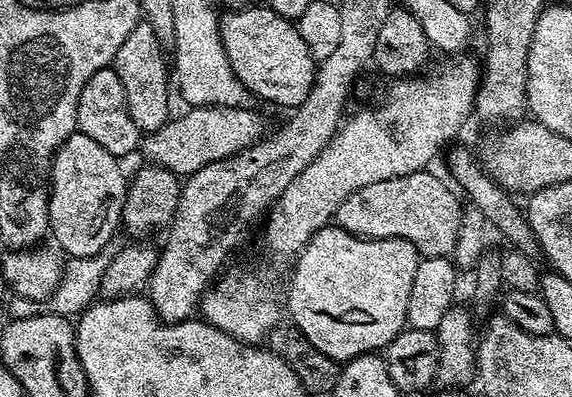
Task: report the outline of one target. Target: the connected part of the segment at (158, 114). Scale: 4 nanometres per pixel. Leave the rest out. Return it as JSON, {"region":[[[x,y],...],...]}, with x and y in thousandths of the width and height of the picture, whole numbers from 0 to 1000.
{"region":[[[243,60],[215,101],[215,121],[208,121],[205,139],[198,144],[196,174],[203,176],[208,202],[215,212],[215,242],[222,242],[222,282],[229,302],[253,338],[271,338],[288,320],[297,305],[295,287],[295,227],[299,237],[299,176],[292,164],[292,146],[285,134],[271,81],[255,60]]]}

